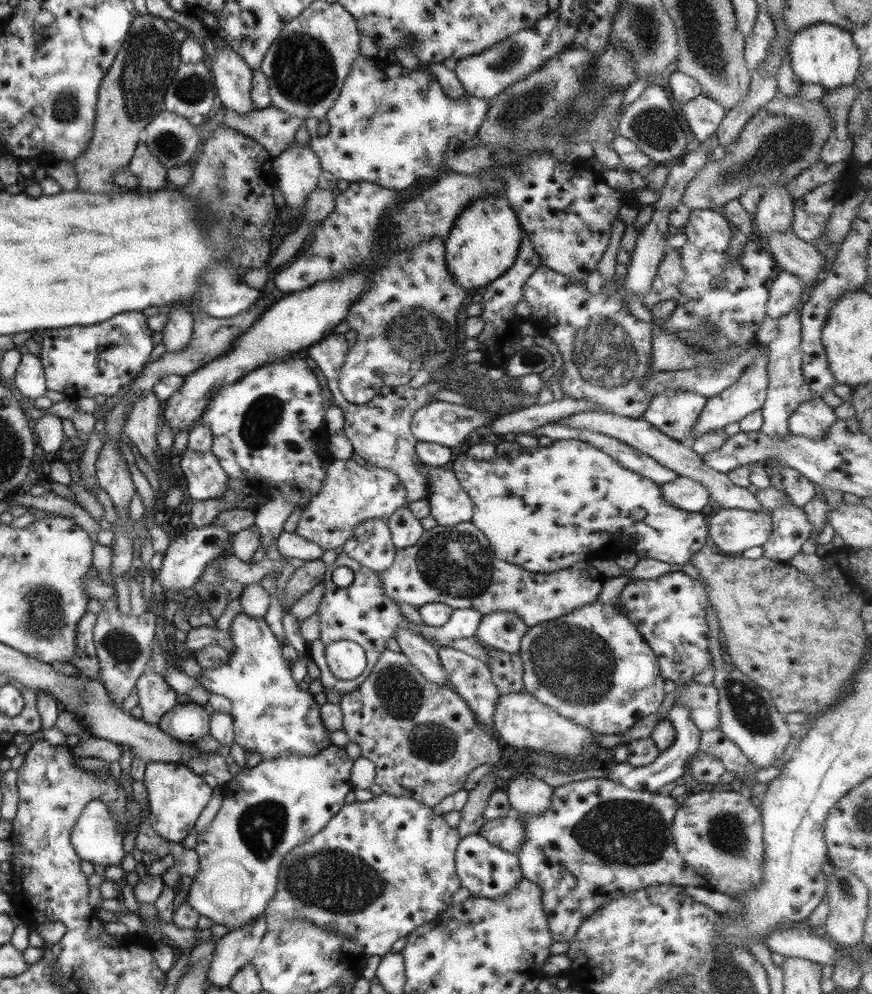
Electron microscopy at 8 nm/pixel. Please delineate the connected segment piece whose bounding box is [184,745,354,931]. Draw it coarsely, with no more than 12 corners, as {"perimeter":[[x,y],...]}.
{"perimeter":[[344,747],[241,767],[184,902],[229,931],[353,790]]}

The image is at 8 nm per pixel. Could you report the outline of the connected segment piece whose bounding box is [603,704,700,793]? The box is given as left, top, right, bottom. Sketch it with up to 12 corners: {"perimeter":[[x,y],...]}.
{"perimeter":[[670,707],[675,740],[651,764],[603,766],[607,779],[651,793],[677,780],[698,751],[700,730]]}

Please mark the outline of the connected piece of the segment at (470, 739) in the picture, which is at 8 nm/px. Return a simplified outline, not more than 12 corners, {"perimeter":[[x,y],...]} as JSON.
{"perimeter":[[385,649],[341,693],[374,783],[433,809],[499,744]]}

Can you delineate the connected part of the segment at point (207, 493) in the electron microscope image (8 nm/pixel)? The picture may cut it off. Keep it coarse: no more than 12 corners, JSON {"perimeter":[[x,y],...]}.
{"perimeter":[[182,451],[193,501],[219,498],[228,478],[207,452]]}

